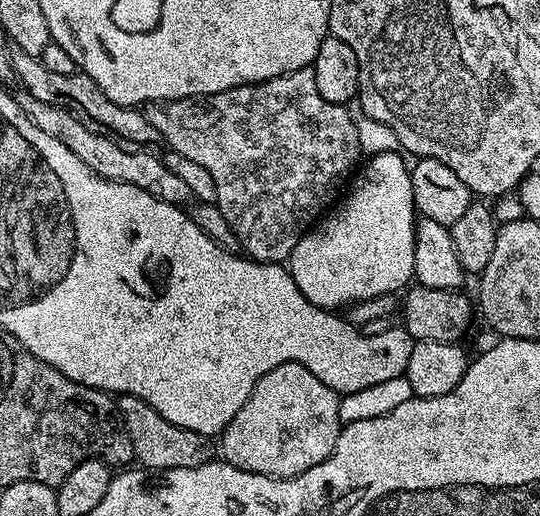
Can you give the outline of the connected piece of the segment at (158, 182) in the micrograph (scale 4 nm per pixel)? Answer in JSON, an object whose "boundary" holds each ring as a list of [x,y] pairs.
{"boundary":[[[19,89],[16,97],[18,105],[30,117],[32,124],[36,124],[40,132],[48,132],[48,136],[56,136],[56,140],[60,140],[64,148],[72,148],[72,152],[76,152],[76,156],[80,156],[80,160],[88,164],[93,174],[99,174],[113,182],[139,186],[144,188],[144,192],[165,202],[186,204],[191,201],[192,195],[188,184],[184,184],[184,180],[180,180],[180,176],[169,170],[165,161],[159,155],[157,158],[149,149],[131,148],[111,138],[109,134],[103,134],[93,126],[87,126],[76,116],[72,116],[72,112],[64,108],[56,108],[56,104],[44,104],[44,100],[36,100],[36,96],[32,96],[26,90]]]}

